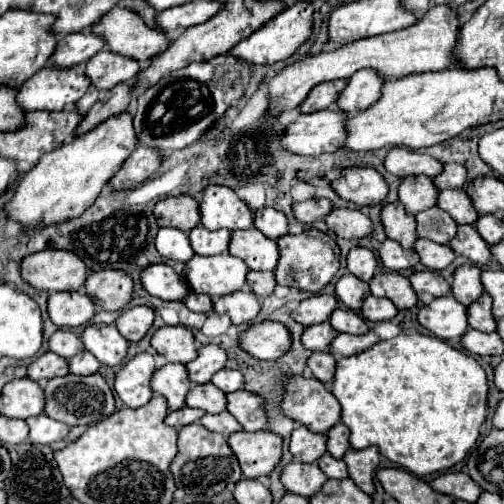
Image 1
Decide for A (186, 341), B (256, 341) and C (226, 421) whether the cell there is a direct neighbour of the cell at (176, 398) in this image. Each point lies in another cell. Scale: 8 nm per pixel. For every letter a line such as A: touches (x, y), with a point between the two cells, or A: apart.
A: touches (177, 362)
B: apart
C: apart

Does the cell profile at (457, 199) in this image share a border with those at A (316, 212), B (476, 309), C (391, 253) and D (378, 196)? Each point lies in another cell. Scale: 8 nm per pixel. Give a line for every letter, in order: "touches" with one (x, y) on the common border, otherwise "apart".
A: apart
B: apart
C: apart
D: apart

